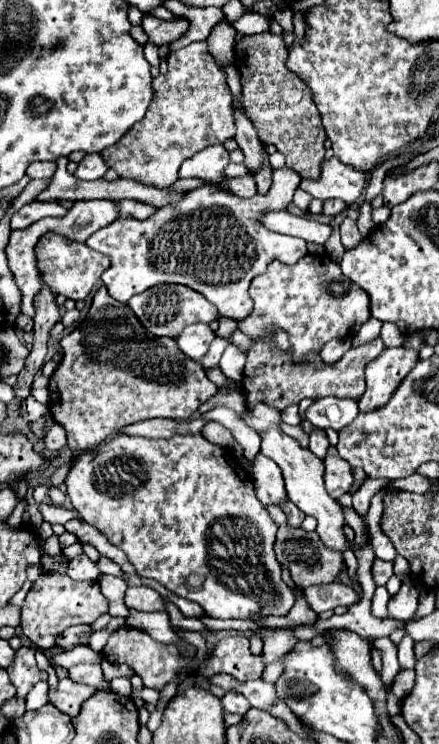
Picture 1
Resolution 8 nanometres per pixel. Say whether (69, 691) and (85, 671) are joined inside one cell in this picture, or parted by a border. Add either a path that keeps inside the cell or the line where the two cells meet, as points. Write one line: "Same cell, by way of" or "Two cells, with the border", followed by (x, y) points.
Two cells, with the border (65, 675), (68, 678), (70, 678), (70, 680), (78, 682), (78, 684), (87, 684), (88, 686), (93, 686), (94, 688), (97, 688), (97, 690)

